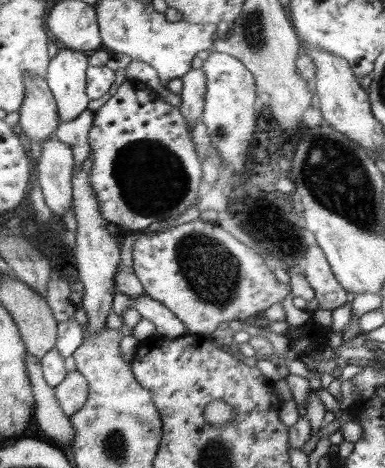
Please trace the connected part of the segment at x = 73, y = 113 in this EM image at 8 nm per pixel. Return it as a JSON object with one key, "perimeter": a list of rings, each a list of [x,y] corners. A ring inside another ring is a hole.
{"perimeter":[[[59,48],[47,68],[47,84],[56,102],[59,122],[74,120],[88,108],[86,71],[89,56],[83,52]]]}

